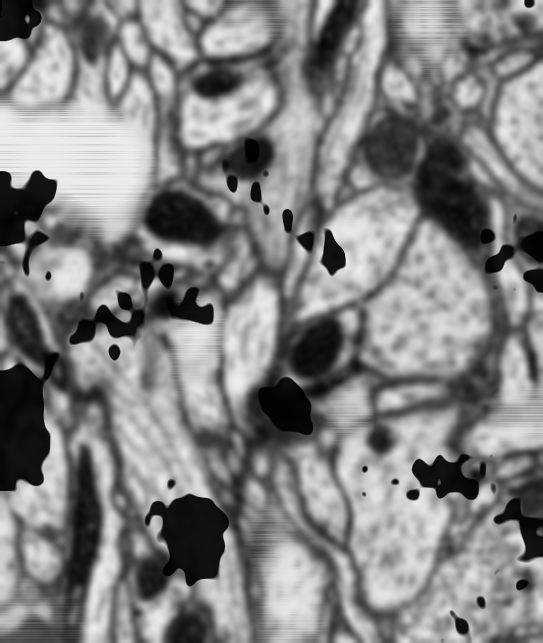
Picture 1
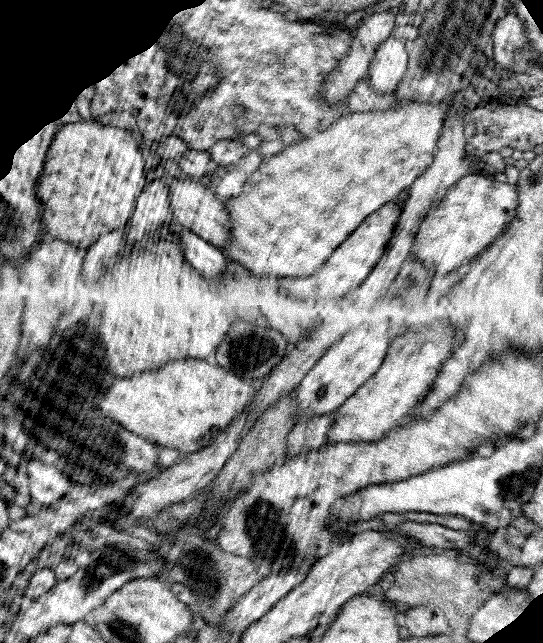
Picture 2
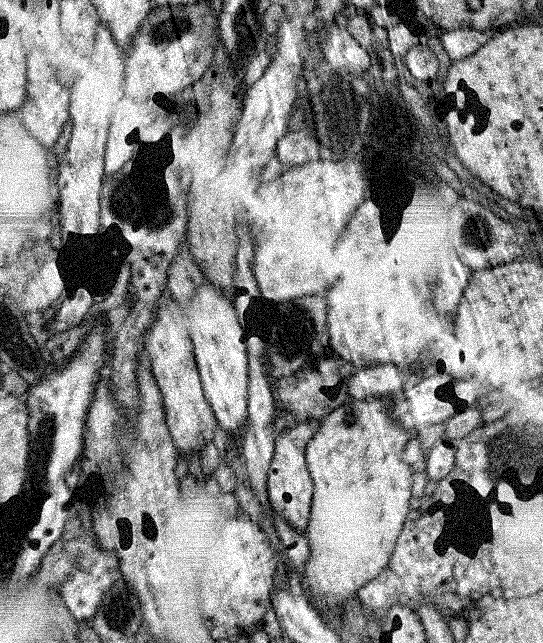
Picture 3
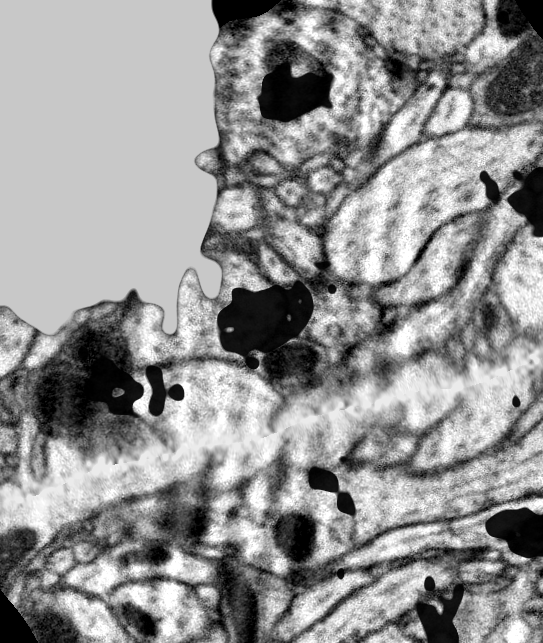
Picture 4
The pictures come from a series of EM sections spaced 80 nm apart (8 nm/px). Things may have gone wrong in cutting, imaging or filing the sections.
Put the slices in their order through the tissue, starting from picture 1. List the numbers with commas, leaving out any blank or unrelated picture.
1, 3, 2, 4

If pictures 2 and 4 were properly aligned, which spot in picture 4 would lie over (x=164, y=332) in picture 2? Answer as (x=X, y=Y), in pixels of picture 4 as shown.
(x=196, y=338)

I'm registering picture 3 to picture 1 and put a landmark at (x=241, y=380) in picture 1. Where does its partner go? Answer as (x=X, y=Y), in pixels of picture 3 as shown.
(x=218, y=366)

